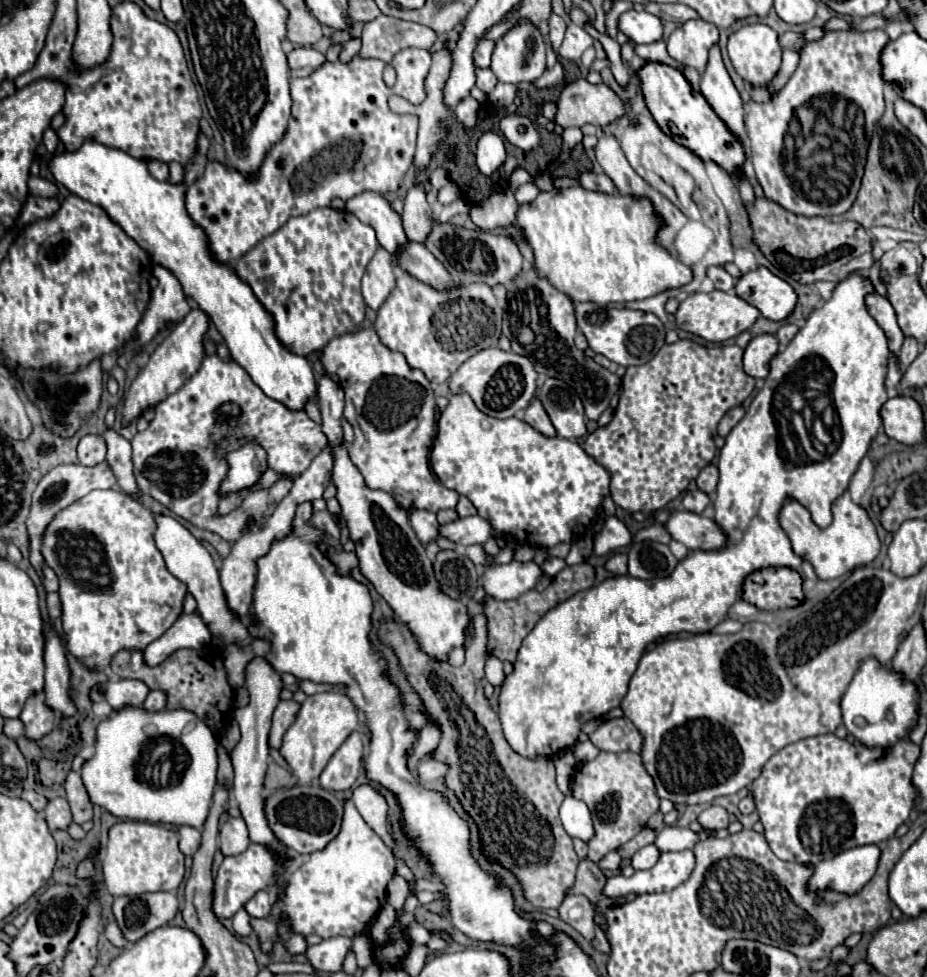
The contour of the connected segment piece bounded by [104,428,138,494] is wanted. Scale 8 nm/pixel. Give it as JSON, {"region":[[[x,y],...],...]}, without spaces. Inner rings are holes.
{"region":[[[114,428],[104,430],[104,440],[106,440],[106,448],[108,448],[106,460],[108,460],[110,468],[114,470],[116,478],[118,478],[118,486],[126,494],[138,492],[136,480],[132,476],[132,460],[130,460],[132,448],[130,448],[130,442],[122,434],[118,434]]]}

